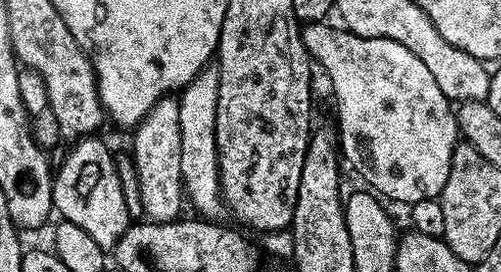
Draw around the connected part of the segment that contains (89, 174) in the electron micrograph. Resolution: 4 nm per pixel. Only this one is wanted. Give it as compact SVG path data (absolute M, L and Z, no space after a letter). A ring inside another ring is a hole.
M96 135L79 138L73 144L76 146L65 155L52 179L52 203L63 220L82 227L82 231L94 238L98 247L112 251L130 224L128 201L124 198L124 185L120 182L116 161L107 143L98 138Z

